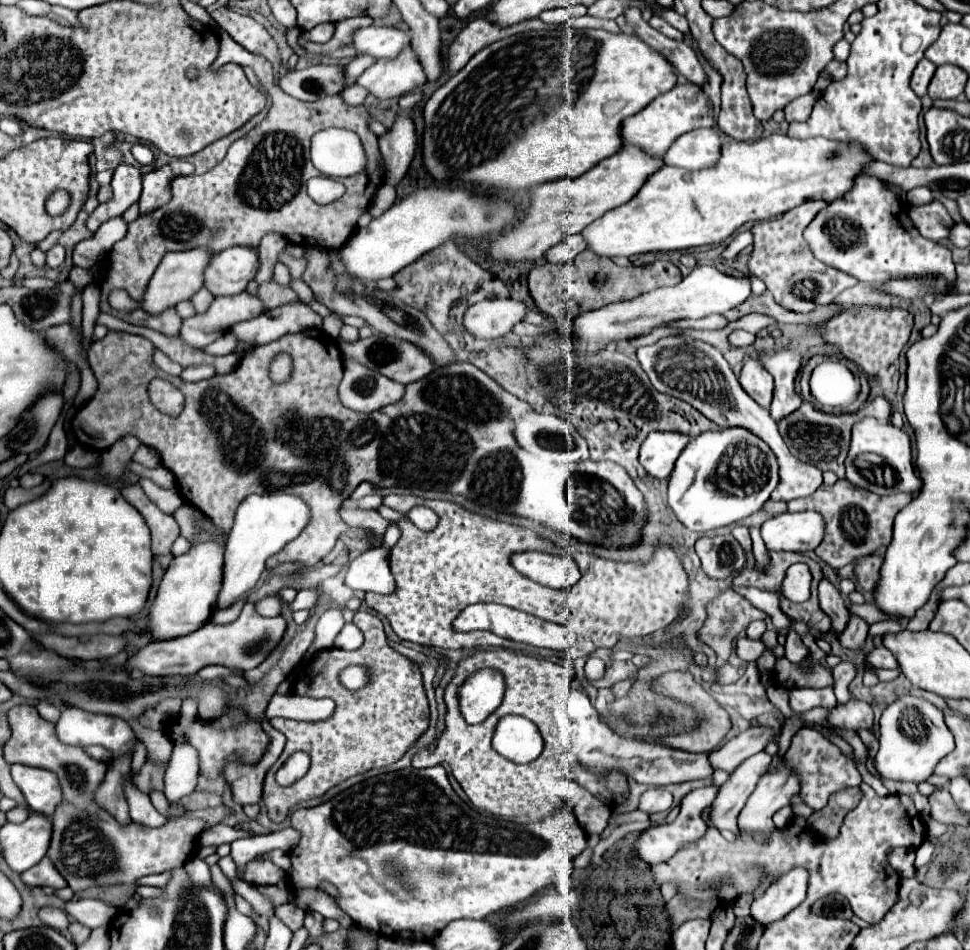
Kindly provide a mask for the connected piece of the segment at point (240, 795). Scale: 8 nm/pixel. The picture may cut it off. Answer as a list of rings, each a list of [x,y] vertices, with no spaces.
[[[264,721],[262,727],[266,733],[270,733],[270,747],[266,749],[266,755],[258,763],[252,763],[252,765],[234,763],[234,759],[230,759],[230,763],[226,765],[224,779],[228,781],[228,785],[232,789],[234,801],[240,805],[262,801],[264,775],[272,767],[272,763],[280,757],[284,743],[286,743],[286,737],[280,731],[276,731],[268,721]]]

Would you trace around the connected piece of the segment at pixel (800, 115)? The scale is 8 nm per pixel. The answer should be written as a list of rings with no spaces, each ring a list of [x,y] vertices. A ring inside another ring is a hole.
[[[808,93],[808,95],[802,95],[802,97],[794,99],[792,103],[788,103],[784,107],[786,121],[788,123],[792,123],[792,121],[806,121],[810,117],[810,111],[814,107],[814,101],[816,101],[816,97],[812,93]]]

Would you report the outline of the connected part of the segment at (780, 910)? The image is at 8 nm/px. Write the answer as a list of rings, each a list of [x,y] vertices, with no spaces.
[[[804,867],[790,869],[788,875],[778,877],[768,891],[752,903],[752,917],[762,925],[782,919],[806,899],[808,871]]]

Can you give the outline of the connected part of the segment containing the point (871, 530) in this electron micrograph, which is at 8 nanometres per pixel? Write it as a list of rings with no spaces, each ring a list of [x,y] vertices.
[[[840,479],[836,481],[836,485],[820,485],[818,491],[810,497],[788,501],[788,511],[818,511],[826,519],[826,535],[814,551],[830,567],[838,569],[854,563],[860,557],[876,553],[876,549],[880,547],[886,547],[892,541],[892,525],[896,513],[910,501],[910,493],[894,493],[882,497],[856,487],[846,479]]]

